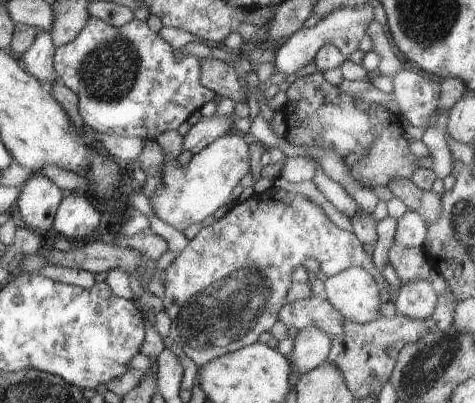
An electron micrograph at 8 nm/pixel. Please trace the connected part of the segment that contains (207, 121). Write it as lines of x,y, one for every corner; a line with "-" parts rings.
217,114
202,117
195,125
191,125
188,133
183,137
184,150
190,153
200,153
204,147
208,147
222,135
235,130
235,119
233,115
219,116

